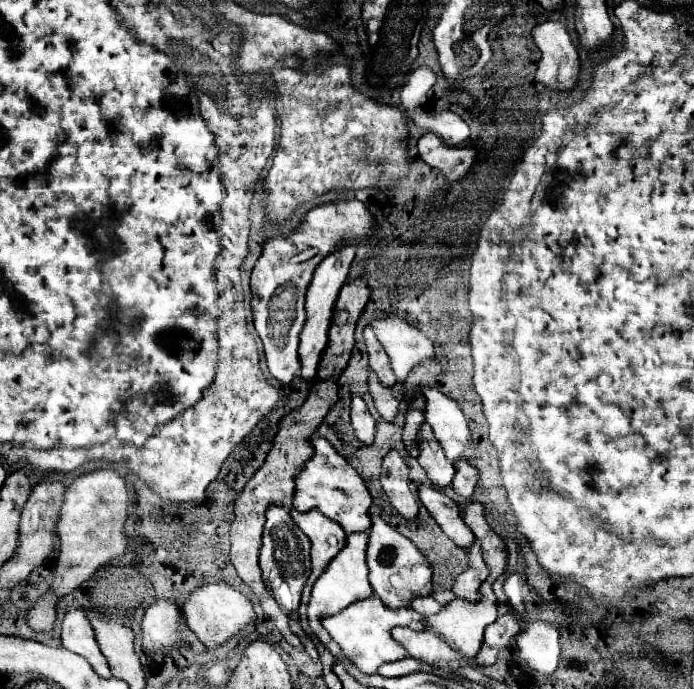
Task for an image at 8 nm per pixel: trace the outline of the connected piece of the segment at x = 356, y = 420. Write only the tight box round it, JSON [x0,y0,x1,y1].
[351,395,377,445]

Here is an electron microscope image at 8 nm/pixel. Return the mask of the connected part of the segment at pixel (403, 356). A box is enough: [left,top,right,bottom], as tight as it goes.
[371,315,435,383]

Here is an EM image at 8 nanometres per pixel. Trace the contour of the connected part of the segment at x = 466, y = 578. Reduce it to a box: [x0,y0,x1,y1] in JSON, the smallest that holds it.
[451,541,489,601]

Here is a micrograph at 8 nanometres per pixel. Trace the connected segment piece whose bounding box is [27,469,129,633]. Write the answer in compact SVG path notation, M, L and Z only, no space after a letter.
M111 469L81 475L67 487L61 505L61 517L57 523L61 549L55 565L55 579L51 583L51 589L27 613L27 625L33 631L49 633L55 623L55 605L59 603L59 599L87 581L103 563L125 553L127 539L123 535L123 525L127 519L127 501L127 485Z

